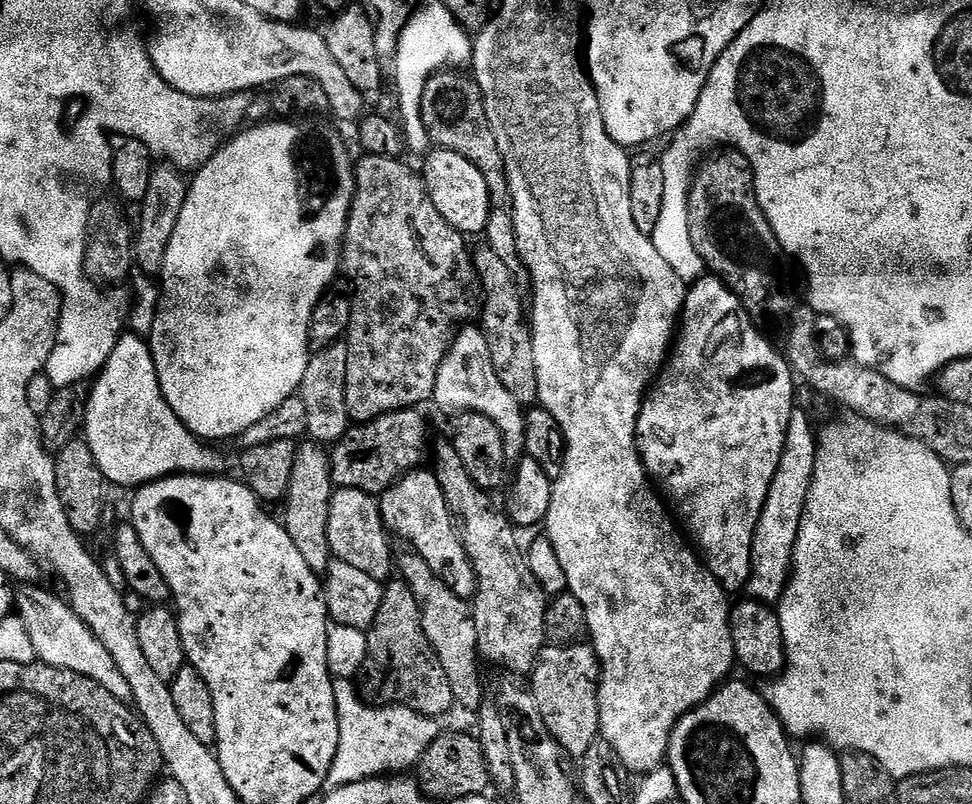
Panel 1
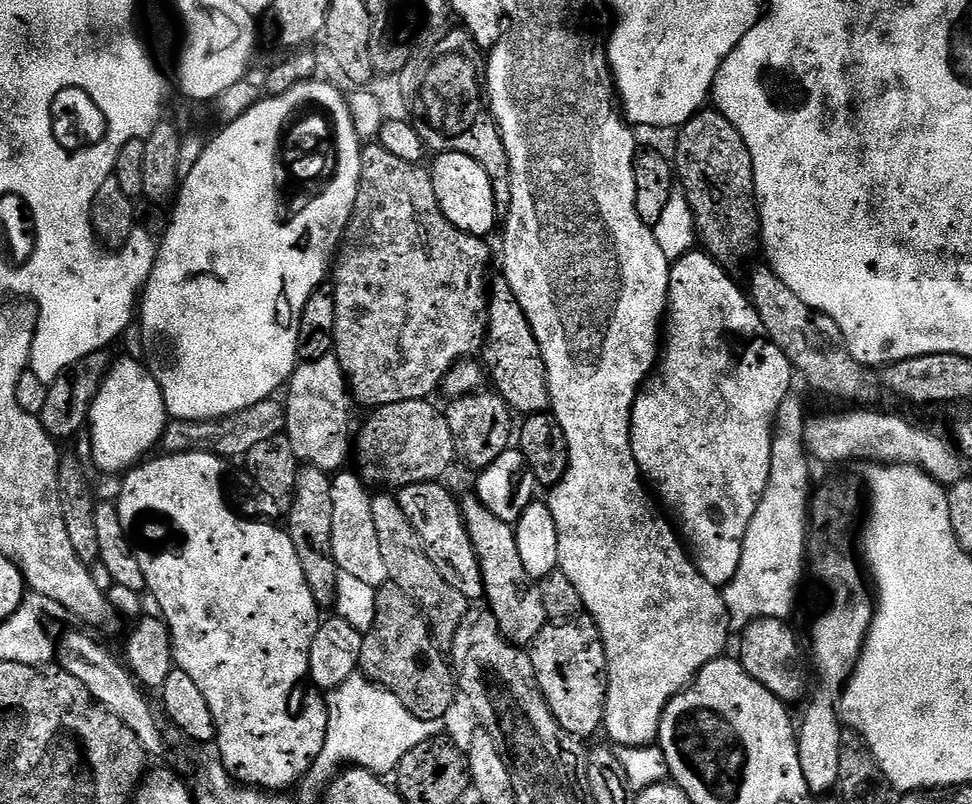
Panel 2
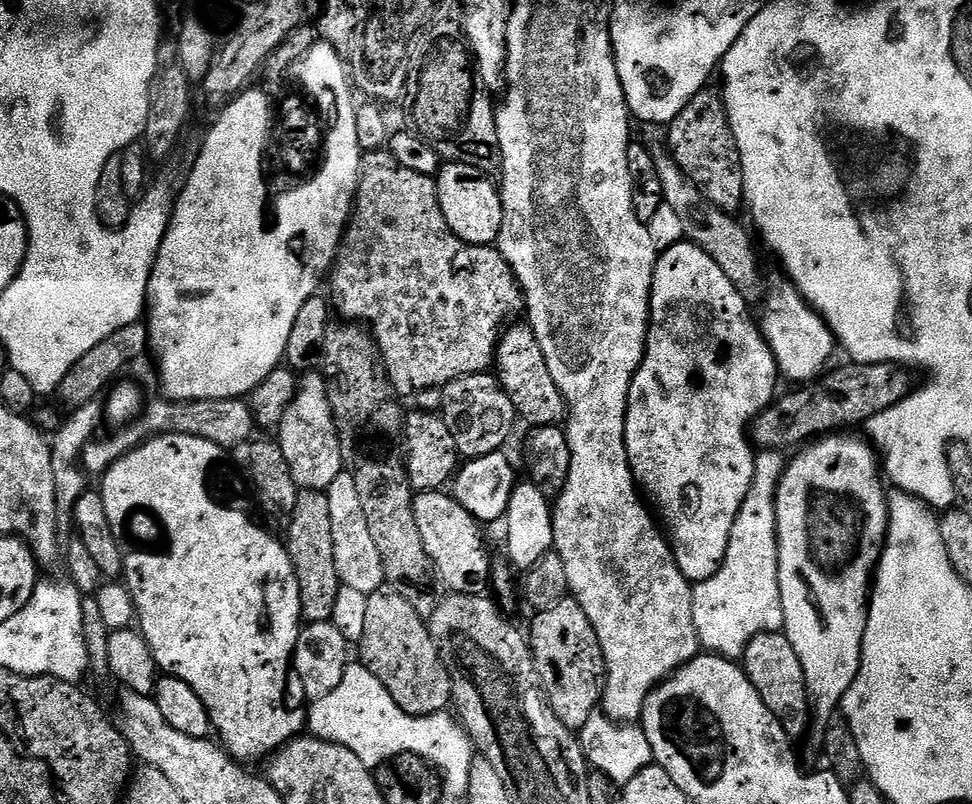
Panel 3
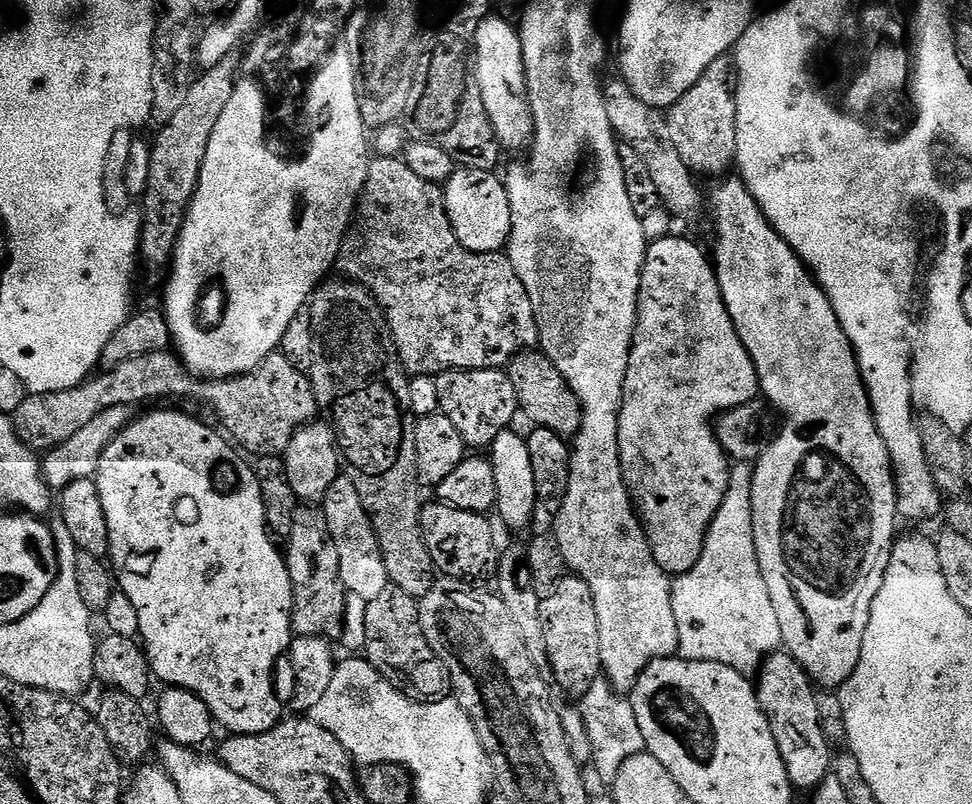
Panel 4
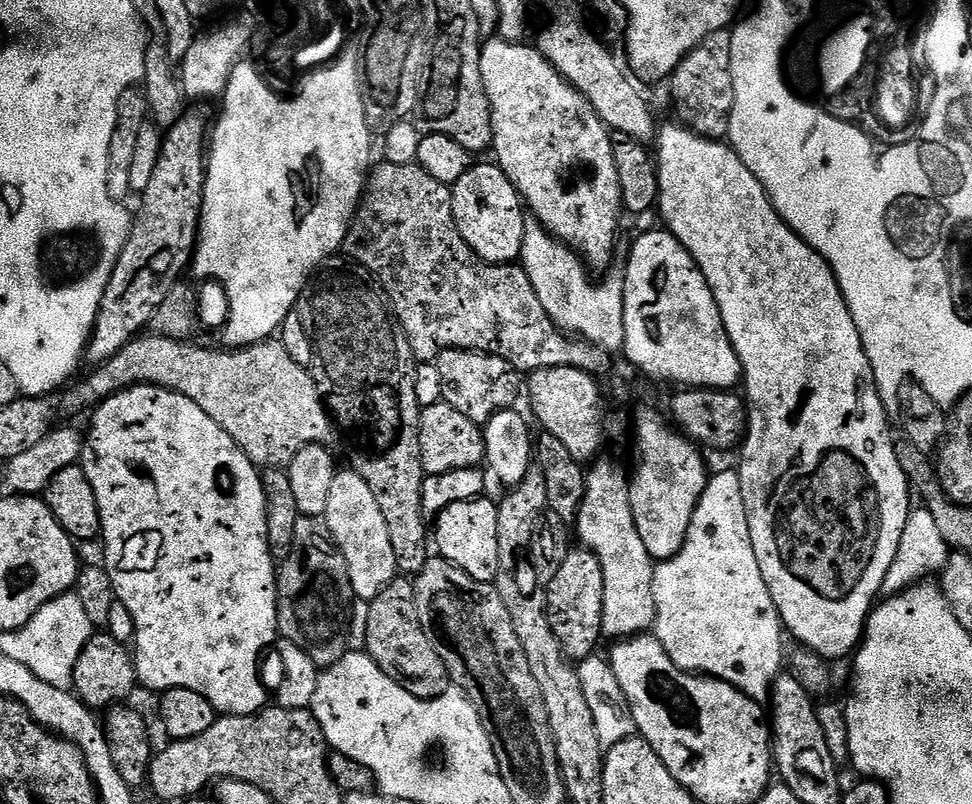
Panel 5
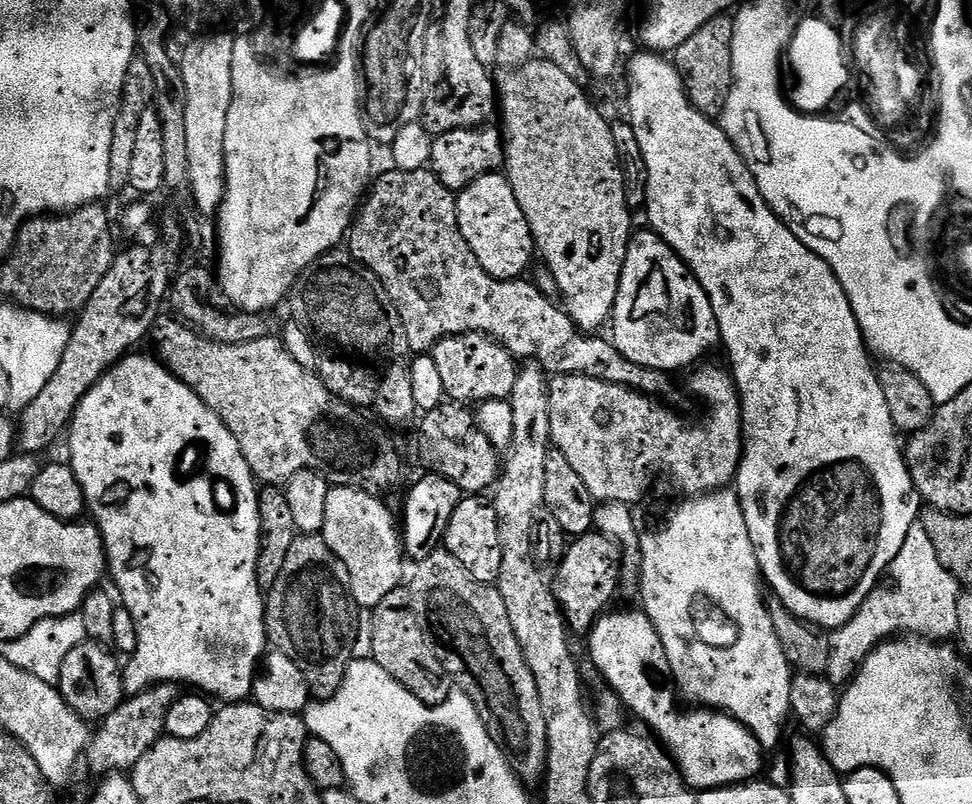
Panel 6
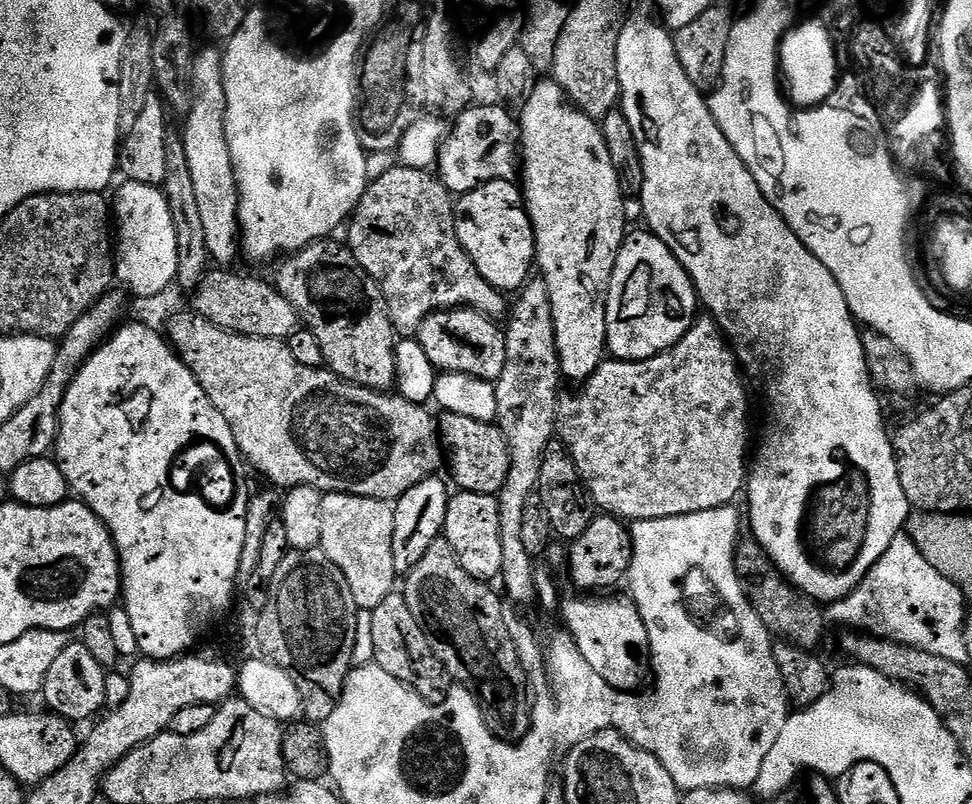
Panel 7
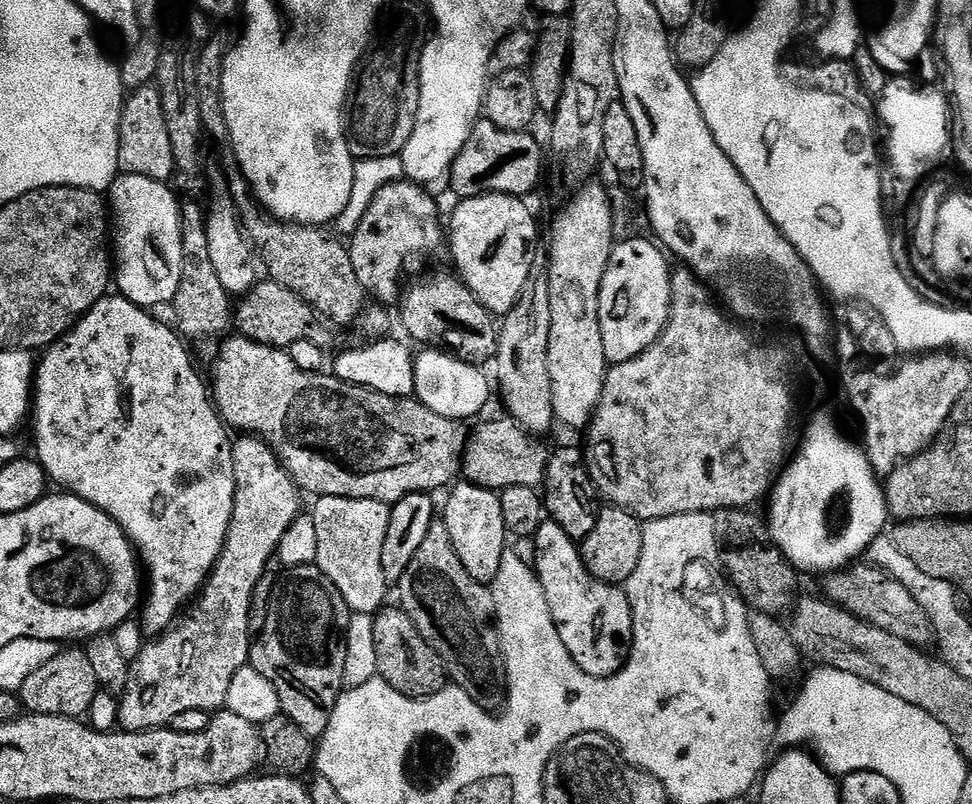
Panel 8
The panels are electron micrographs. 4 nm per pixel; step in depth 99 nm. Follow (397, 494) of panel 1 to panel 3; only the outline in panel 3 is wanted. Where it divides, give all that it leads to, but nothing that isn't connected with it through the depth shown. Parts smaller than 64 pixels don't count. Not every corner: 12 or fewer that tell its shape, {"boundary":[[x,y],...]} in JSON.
{"boundary":[[444,490],[416,492],[414,522],[452,594],[487,593],[482,525]]}

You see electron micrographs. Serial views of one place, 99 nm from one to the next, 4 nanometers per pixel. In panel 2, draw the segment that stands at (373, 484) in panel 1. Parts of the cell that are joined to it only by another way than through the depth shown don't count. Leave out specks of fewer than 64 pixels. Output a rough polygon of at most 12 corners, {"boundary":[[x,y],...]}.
{"boundary":[[431,399],[394,402],[354,440],[392,490],[444,478],[458,453]]}

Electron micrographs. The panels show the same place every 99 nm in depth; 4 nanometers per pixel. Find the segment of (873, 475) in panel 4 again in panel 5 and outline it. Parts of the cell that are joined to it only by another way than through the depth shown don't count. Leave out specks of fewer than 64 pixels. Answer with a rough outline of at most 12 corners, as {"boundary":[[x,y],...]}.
{"boundary":[[654,141],[744,371],[781,625],[851,657],[910,511],[826,258],[735,148]]}

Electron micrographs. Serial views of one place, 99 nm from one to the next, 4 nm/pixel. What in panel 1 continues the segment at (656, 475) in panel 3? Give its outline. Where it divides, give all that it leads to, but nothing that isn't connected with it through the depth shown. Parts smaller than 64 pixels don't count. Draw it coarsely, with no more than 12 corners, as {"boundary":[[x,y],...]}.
{"boundary":[[718,277],[687,289],[636,447],[729,594],[797,381]]}

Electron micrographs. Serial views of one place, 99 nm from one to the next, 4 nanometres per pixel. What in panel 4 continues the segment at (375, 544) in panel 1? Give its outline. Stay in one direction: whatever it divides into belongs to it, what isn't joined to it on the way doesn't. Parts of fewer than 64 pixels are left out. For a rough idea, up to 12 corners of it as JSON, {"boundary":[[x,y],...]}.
{"boundary":[[349,476],[322,507],[345,589],[390,587],[372,517]]}

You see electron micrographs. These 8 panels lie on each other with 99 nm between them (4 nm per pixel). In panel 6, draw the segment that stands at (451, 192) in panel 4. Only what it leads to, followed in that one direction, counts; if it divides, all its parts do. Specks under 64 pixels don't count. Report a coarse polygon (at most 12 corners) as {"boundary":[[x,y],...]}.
{"boundary":[[507,175],[456,197],[462,238],[499,280],[534,260],[532,231]]}

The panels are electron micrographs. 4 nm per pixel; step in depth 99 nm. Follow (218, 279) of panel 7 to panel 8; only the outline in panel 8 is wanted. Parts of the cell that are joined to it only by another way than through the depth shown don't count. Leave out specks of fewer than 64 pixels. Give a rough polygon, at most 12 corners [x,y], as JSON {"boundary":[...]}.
{"boundary":[[271,278],[235,305],[239,335],[332,350],[333,329]]}

